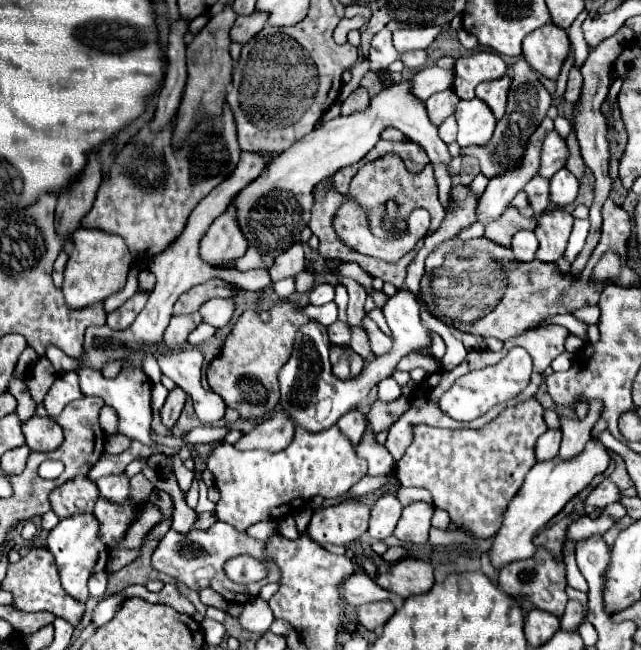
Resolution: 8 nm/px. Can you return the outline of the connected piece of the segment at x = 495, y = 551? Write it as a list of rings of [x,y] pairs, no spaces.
[[[588,441],[586,449],[568,461],[562,461],[560,457],[554,457],[550,461],[542,461],[536,463],[530,473],[526,475],[524,485],[520,487],[520,491],[516,493],[516,497],[508,503],[506,511],[504,511],[504,521],[502,527],[498,529],[498,533],[492,539],[492,547],[490,547],[490,561],[494,565],[494,569],[502,569],[512,561],[518,559],[528,559],[536,553],[536,547],[532,545],[536,533],[556,515],[564,509],[564,505],[578,495],[596,473],[604,473],[606,467],[610,463],[608,451],[604,445]]]

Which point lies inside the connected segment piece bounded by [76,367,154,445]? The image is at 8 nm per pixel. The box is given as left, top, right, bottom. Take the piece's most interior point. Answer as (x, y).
(128, 394)

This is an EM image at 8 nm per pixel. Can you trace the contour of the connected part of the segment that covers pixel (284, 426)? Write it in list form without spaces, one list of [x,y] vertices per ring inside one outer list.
[[[276,413],[268,421],[258,423],[250,433],[244,433],[240,441],[234,445],[240,451],[246,449],[262,449],[262,451],[282,451],[294,437],[294,423],[286,413]]]

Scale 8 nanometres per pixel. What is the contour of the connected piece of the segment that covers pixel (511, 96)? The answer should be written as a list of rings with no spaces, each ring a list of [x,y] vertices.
[[[520,59],[512,67],[512,71],[514,71],[512,73],[514,81],[512,81],[512,87],[508,93],[506,115],[496,123],[496,131],[494,131],[492,139],[482,147],[462,149],[462,155],[472,155],[480,161],[480,171],[488,179],[502,175],[504,171],[512,171],[512,167],[520,165],[520,159],[524,155],[524,147],[528,147],[528,139],[530,139],[532,131],[536,131],[536,127],[542,123],[542,119],[546,117],[546,113],[552,105],[552,95],[544,89],[544,85],[536,77],[536,71],[524,59]]]

